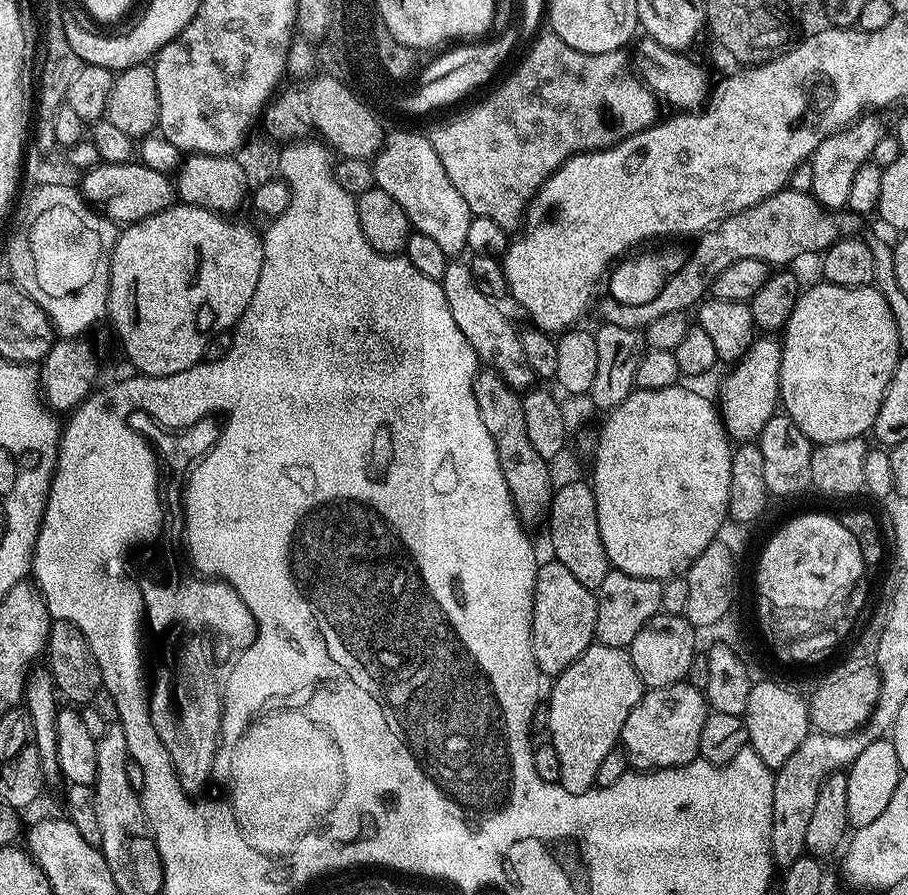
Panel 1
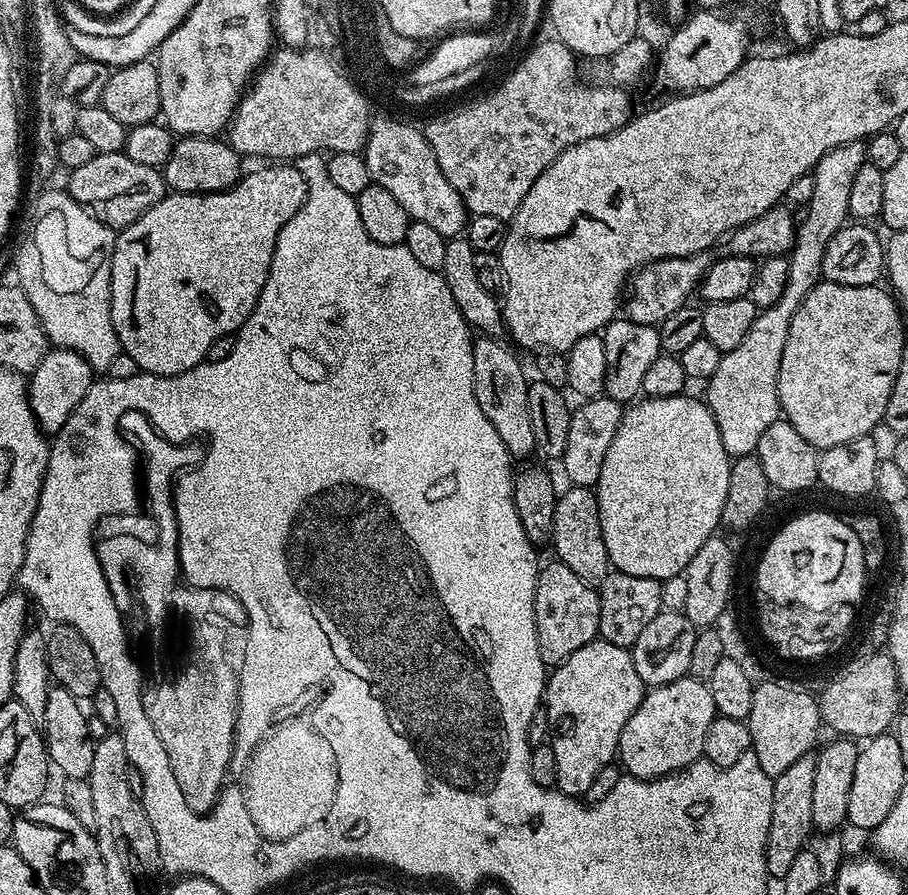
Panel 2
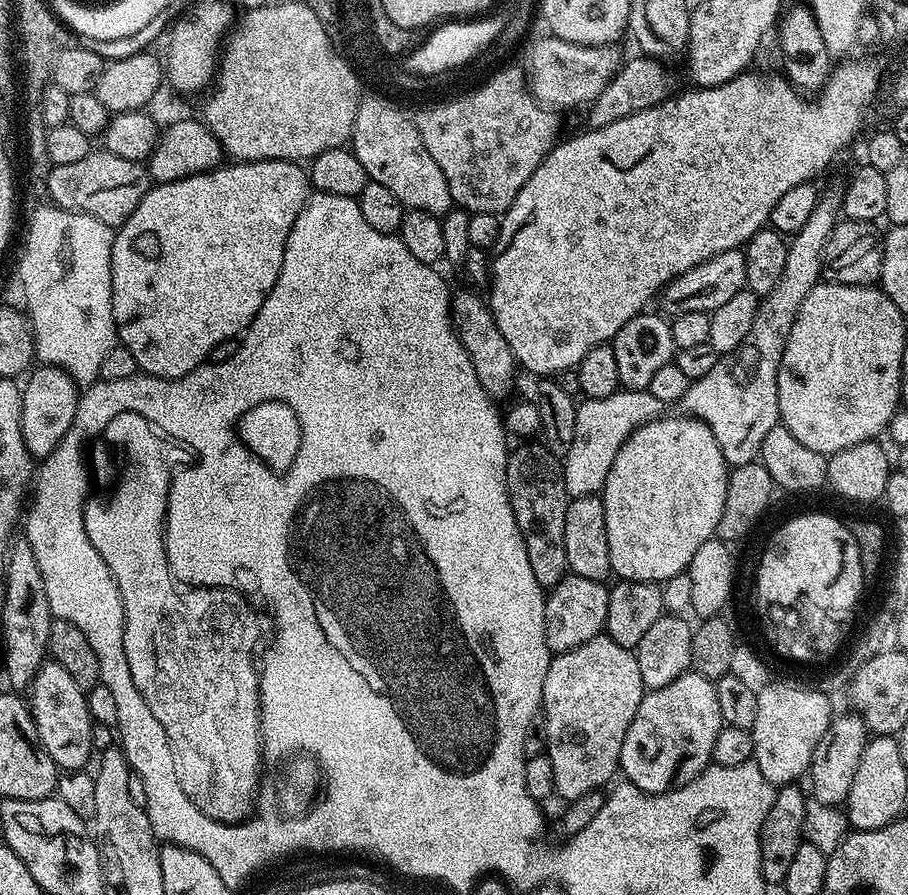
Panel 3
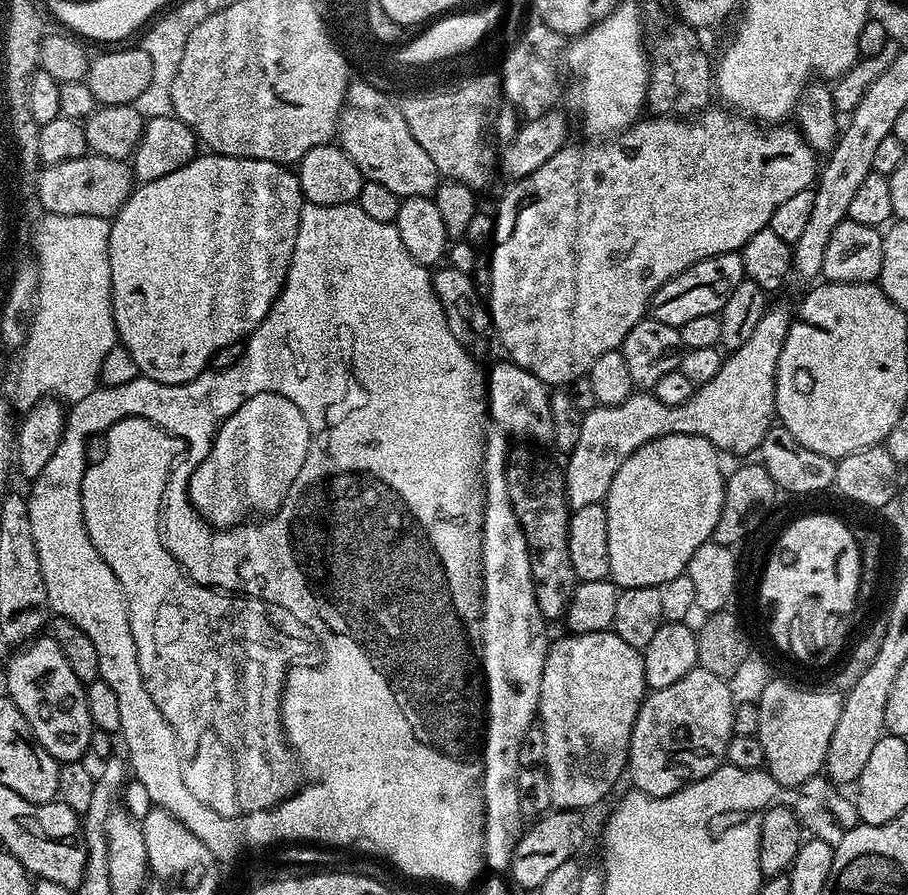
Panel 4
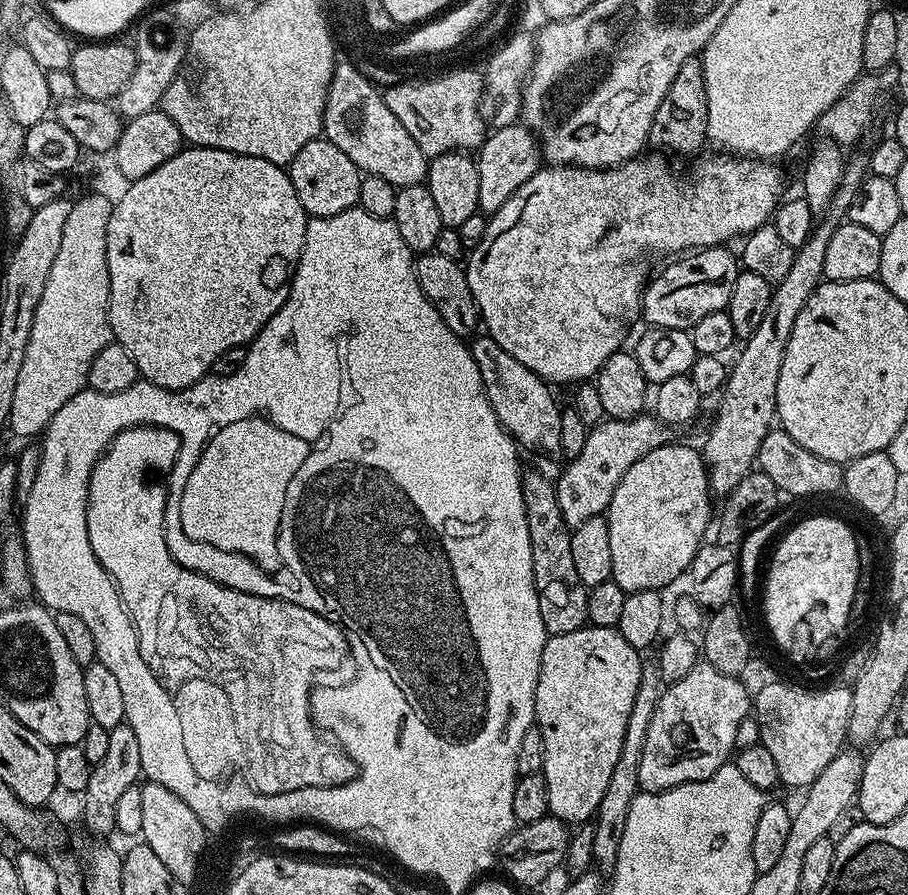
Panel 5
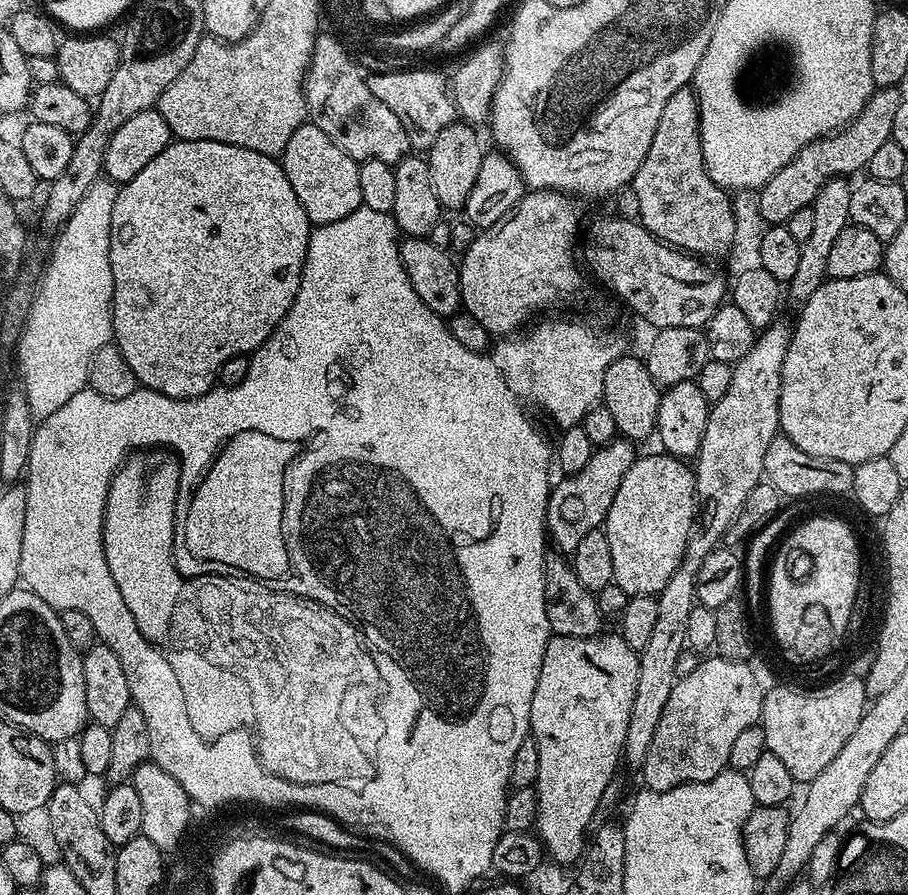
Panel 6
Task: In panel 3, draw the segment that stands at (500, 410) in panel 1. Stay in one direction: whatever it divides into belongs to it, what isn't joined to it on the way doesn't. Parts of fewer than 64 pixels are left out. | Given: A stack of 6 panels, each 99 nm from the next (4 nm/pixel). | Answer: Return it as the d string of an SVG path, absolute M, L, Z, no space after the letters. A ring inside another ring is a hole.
M468 286L463 287L451 293L450 310L456 339L462 342L465 354L474 362L474 374L478 374L478 382L482 382L493 401L501 402L500 400L511 394L512 387L516 384L518 365L510 350L510 342L502 338L502 330L498 330L494 322L489 301L485 297L483 300L479 291Z

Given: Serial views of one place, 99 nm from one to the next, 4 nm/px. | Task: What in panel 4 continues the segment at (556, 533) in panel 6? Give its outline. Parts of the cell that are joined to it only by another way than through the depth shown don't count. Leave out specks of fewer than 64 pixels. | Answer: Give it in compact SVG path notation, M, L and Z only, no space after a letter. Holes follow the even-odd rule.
M773 303L762 314L758 321L758 326L750 334L747 342L742 342L742 346L731 349L724 356L722 366L710 382L699 385L693 391L692 397L678 406L666 406L666 402L658 402L658 398L653 396L651 391L636 390L626 398L626 402L618 402L618 406L606 406L601 404L584 413L582 418L582 431L578 434L578 442L574 450L567 453L568 465L563 465L565 480L565 494L568 497L568 506L575 510L582 506L591 504L603 504L608 499L610 482L614 482L614 474L618 474L618 466L634 450L646 446L646 442L662 438L666 434L694 434L698 438L706 438L721 453L733 452L740 458L748 456L757 451L766 438L769 428L773 427L776 416L776 367L778 358L782 354L782 346L786 342L786 334L792 325L793 309L787 308L784 304Z

